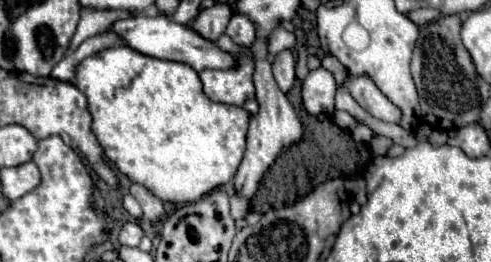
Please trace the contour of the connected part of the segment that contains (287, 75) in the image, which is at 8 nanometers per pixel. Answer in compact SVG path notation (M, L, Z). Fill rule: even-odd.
M291 50L279 52L279 54L275 56L273 76L275 76L277 86L279 86L283 92L289 92L289 90L293 88L293 84L295 84L295 58L293 58L293 52L291 52Z

